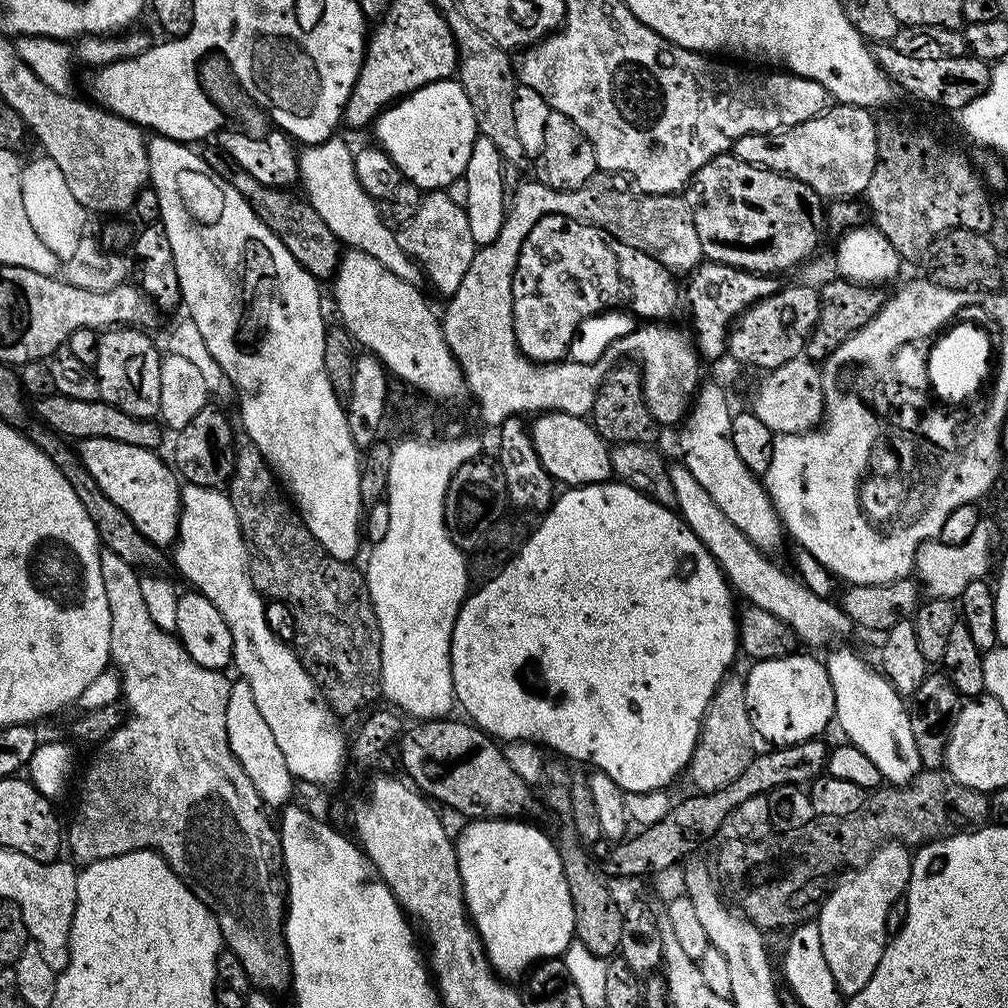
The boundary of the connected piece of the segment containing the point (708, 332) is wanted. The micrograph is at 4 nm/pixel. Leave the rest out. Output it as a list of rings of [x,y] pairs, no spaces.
[[[701,262],[691,269],[688,280],[688,312],[692,315],[692,328],[697,353],[705,361],[716,360],[728,350],[728,333],[734,321],[751,304],[779,292],[782,284],[772,274],[747,272],[729,264]]]

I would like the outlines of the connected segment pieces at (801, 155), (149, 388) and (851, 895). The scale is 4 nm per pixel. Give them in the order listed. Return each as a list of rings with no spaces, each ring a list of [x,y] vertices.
[[[837,103],[801,124],[771,134],[753,132],[750,136],[738,138],[732,143],[730,152],[742,162],[757,164],[806,182],[806,186],[825,201],[856,198],[859,192],[860,195],[867,193],[870,174],[874,174],[878,158],[878,120],[872,116],[875,115],[867,108]]]
[[[117,326],[101,331],[98,358],[94,371],[100,387],[100,399],[126,410],[139,420],[150,420],[160,415],[160,399],[164,393],[164,376],[160,372],[162,352],[156,349],[147,331],[131,326]]]
[[[890,840],[888,843],[880,845],[876,849],[875,854],[861,868],[849,871],[843,877],[845,880],[825,898],[824,905],[821,908],[819,905],[818,916],[820,912],[820,917],[818,917],[815,923],[818,926],[818,934],[822,938],[822,954],[826,954],[826,966],[830,966],[830,974],[834,974],[834,982],[838,986],[841,996],[845,998],[858,994],[858,990],[862,990],[866,986],[866,982],[870,982],[870,978],[874,978],[874,970],[878,970],[878,962],[882,962],[884,948],[888,945],[890,939],[890,934],[886,930],[886,914],[890,914],[890,906],[894,906],[894,902],[901,900],[908,891],[908,883],[910,882],[910,874],[912,873],[912,857],[913,853],[910,851],[909,845],[901,844],[899,840]]]

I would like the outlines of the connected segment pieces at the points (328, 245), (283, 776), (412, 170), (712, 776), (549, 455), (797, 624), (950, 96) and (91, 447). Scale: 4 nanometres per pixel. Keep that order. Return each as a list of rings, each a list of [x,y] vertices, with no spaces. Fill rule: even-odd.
[[[219,146],[203,149],[202,155],[204,161],[210,166],[210,170],[222,177],[227,184],[233,184],[236,187],[238,194],[246,198],[254,214],[258,214],[260,221],[280,239],[282,246],[286,246],[290,254],[294,254],[294,258],[309,274],[323,278],[323,276],[331,277],[335,273],[336,267],[340,264],[342,245],[330,230],[330,226],[322,222],[318,210],[314,210],[314,206],[309,204],[307,199],[299,195],[296,197],[292,190],[266,186],[250,174],[239,171],[235,162]]]
[[[239,678],[232,680],[230,702],[226,705],[226,738],[234,758],[238,758],[242,770],[246,770],[246,778],[254,782],[254,790],[258,790],[261,801],[269,809],[287,805],[291,801],[288,799],[292,796],[294,777],[286,766],[286,758],[282,758],[282,750],[278,750],[278,742],[274,742],[274,733],[266,723],[266,718],[262,718],[262,713],[258,711],[254,693],[248,683]]]
[[[449,78],[433,84],[422,86],[418,91],[403,96],[401,100],[388,105],[374,121],[376,136],[394,166],[405,181],[416,184],[421,190],[444,190],[450,182],[463,176],[466,162],[470,162],[470,150],[474,150],[474,142],[478,135],[474,106],[470,106],[470,98],[466,98],[466,90],[462,90],[459,79]]]
[[[729,674],[717,686],[700,723],[700,733],[692,751],[692,761],[686,769],[687,775],[692,775],[692,784],[696,787],[693,789],[697,793],[707,794],[730,786],[730,782],[734,782],[734,778],[738,778],[746,770],[747,764],[757,751],[758,737],[752,729],[750,710],[746,706],[744,676]]]
[[[546,412],[537,415],[533,420],[536,421],[531,421],[530,424],[532,445],[542,466],[551,474],[557,485],[603,484],[613,479],[609,445],[585,417],[565,412]]]
[[[676,462],[676,465],[673,463],[668,469],[668,477],[680,519],[708,547],[727,576],[729,585],[739,595],[741,592],[748,604],[757,604],[762,610],[770,610],[770,614],[782,618],[782,622],[789,624],[803,643],[805,640],[808,644],[831,645],[835,636],[844,636],[848,631],[853,631],[854,625],[840,609],[839,603],[814,594],[795,575],[787,576],[770,561],[773,559],[759,552],[746,538],[746,534],[742,534],[742,530],[738,530],[738,526],[734,526],[734,522],[730,522],[730,518],[722,514],[722,510],[718,510],[718,502],[714,502],[714,498],[710,498],[710,494],[702,490],[698,478],[690,474],[686,465],[682,462]]]
[[[889,42],[875,45],[874,55],[878,66],[899,91],[901,88],[914,99],[936,108],[959,110],[966,107],[971,100],[981,96],[990,77],[989,65],[971,54],[958,58],[909,58],[906,54],[898,54],[895,43]]]
[[[86,438],[79,441],[78,451],[82,466],[98,482],[98,490],[114,506],[126,510],[126,518],[147,540],[161,546],[175,545],[180,530],[182,480],[173,465],[159,456],[159,451],[130,446],[130,442],[114,442],[114,438]]]

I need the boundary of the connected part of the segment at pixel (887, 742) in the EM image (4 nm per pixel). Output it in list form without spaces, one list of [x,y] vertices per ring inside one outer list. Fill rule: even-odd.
[[[835,648],[826,656],[826,667],[830,674],[830,686],[834,690],[834,720],[844,731],[843,739],[858,746],[858,750],[862,750],[862,754],[878,766],[881,777],[902,775],[904,764],[919,765],[918,745],[910,730],[905,697],[898,695],[891,682],[885,680],[873,665],[872,669],[858,653],[848,648]]]

